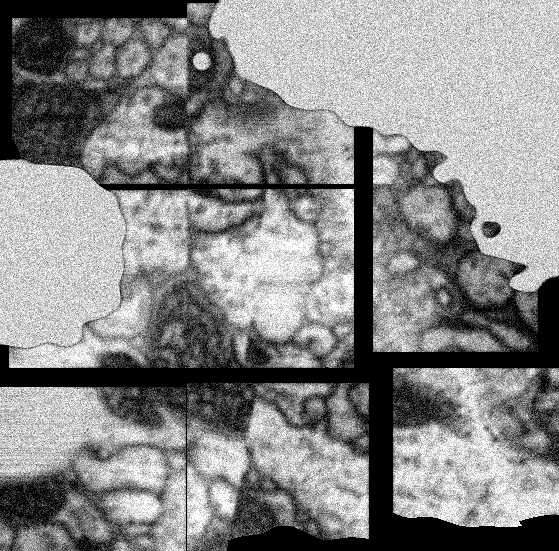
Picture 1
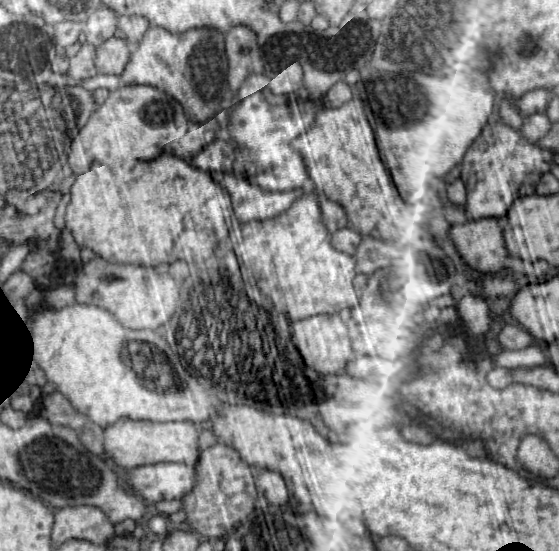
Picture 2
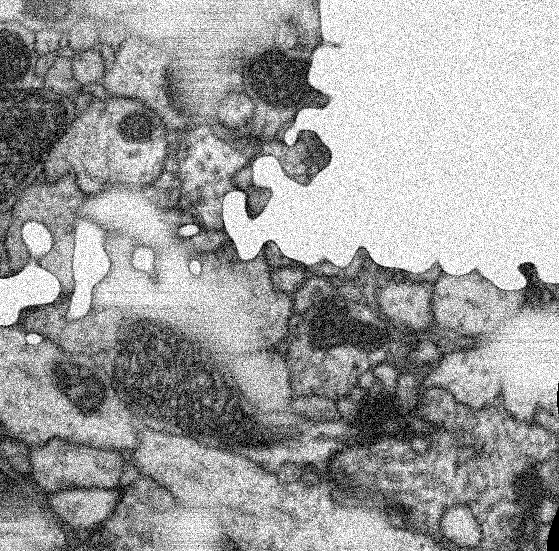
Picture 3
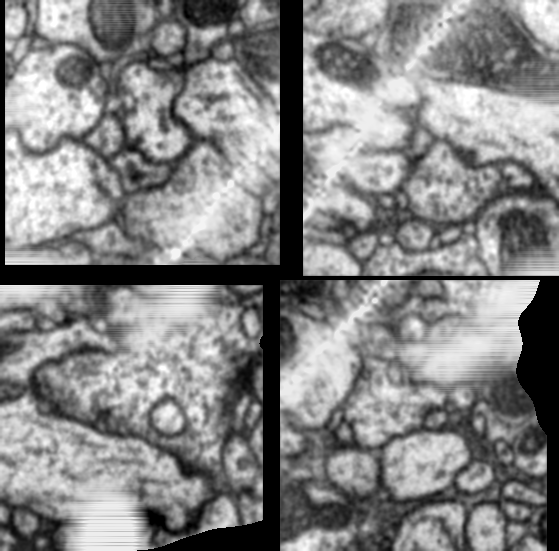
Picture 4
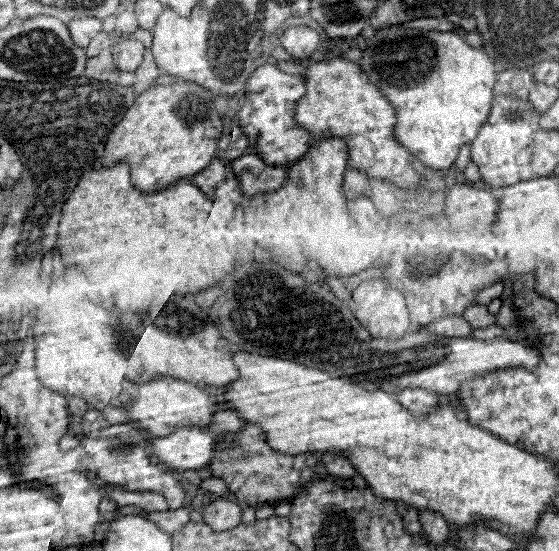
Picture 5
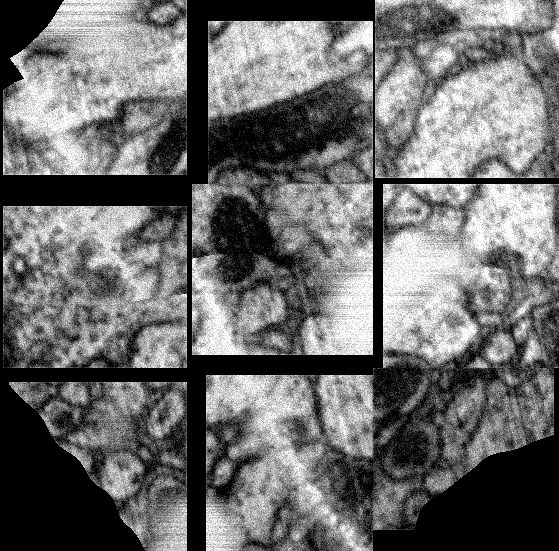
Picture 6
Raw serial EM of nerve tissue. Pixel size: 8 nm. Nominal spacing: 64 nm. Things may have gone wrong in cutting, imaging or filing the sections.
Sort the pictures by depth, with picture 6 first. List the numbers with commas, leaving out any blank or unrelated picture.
6, 5, 4, 3, 2, 1

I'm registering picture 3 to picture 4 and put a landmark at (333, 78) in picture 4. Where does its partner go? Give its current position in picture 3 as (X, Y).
(56, 388)

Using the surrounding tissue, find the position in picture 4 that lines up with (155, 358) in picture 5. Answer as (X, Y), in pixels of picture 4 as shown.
(319, 100)

